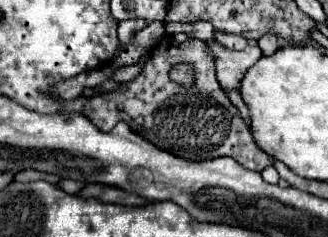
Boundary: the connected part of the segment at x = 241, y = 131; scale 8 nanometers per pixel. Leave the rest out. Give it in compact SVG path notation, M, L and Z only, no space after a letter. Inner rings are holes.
M171 35L163 37L139 75L139 97L151 101L155 107L155 127L145 129L143 137L157 147L193 161L229 155L251 171L263 171L271 165L269 155L257 147L247 123L221 89L215 77L215 55L205 41L189 39L177 43ZM181 61L189 61L195 67L195 85L191 89L185 89L167 77L171 65Z

